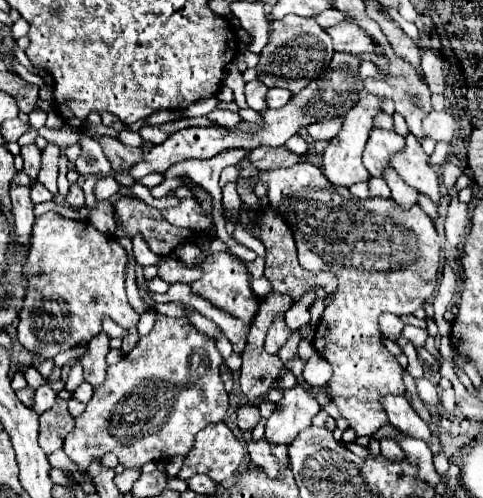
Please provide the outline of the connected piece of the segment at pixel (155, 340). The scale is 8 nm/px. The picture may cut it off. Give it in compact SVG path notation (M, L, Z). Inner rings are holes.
M158 314L152 332L140 336L134 350L122 356L118 364L108 366L106 382L94 388L92 400L86 404L82 416L76 418L76 426L66 436L62 448L66 450L68 458L80 466L82 472L88 472L88 466L108 452L114 452L124 468L142 468L150 460L168 460L178 454L186 456L194 436L202 428L224 422L228 416L228 392L224 390L224 382L220 378L222 360L224 358L218 352L214 338L198 332L186 318Z

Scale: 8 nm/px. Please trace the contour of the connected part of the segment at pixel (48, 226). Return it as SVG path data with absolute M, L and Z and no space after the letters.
M56 212L36 218L32 248L24 268L24 274L34 278L30 278L18 322L20 344L44 358L54 358L100 334L104 316L118 318L118 324L124 328L136 326L140 316L128 304L124 290L126 260L126 250L116 236L106 236L88 222L66 220Z

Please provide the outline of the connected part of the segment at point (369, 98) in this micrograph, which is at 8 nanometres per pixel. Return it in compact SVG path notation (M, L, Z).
M366 94L354 108L350 108L350 112L344 116L344 124L342 124L342 130L330 140L328 148L324 150L324 166L322 166L322 172L324 176L336 184L336 186L352 186L356 182L368 182L372 176L370 172L364 168L362 164L362 152L364 152L364 146L368 142L368 136L370 136L370 130L372 130L372 120L374 116L382 114L382 102L386 98L384 96L376 96L376 94Z

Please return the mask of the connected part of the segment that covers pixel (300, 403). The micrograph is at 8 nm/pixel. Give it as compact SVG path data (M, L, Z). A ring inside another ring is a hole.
M298 384L284 392L276 412L266 422L266 442L272 446L290 444L302 430L312 426L312 418L320 412L320 404Z

